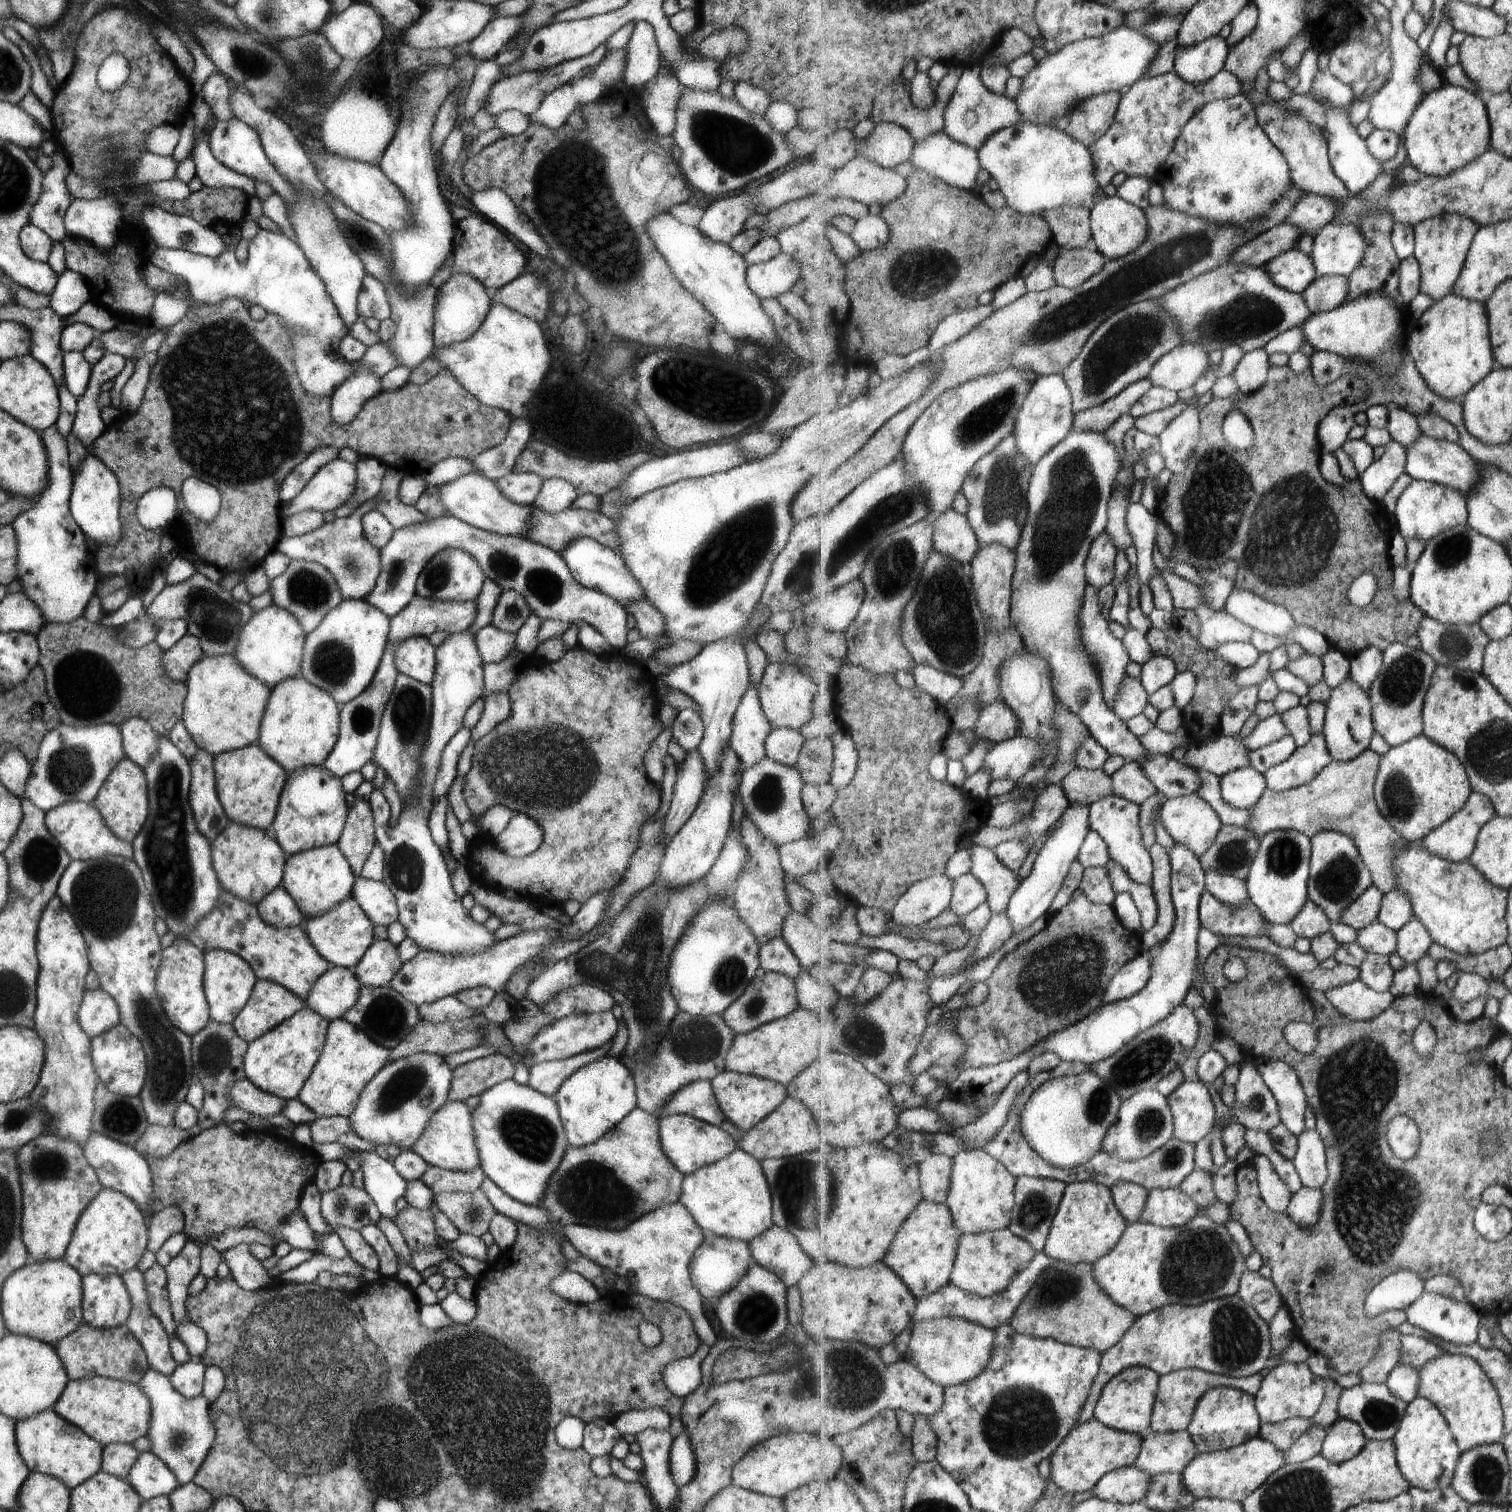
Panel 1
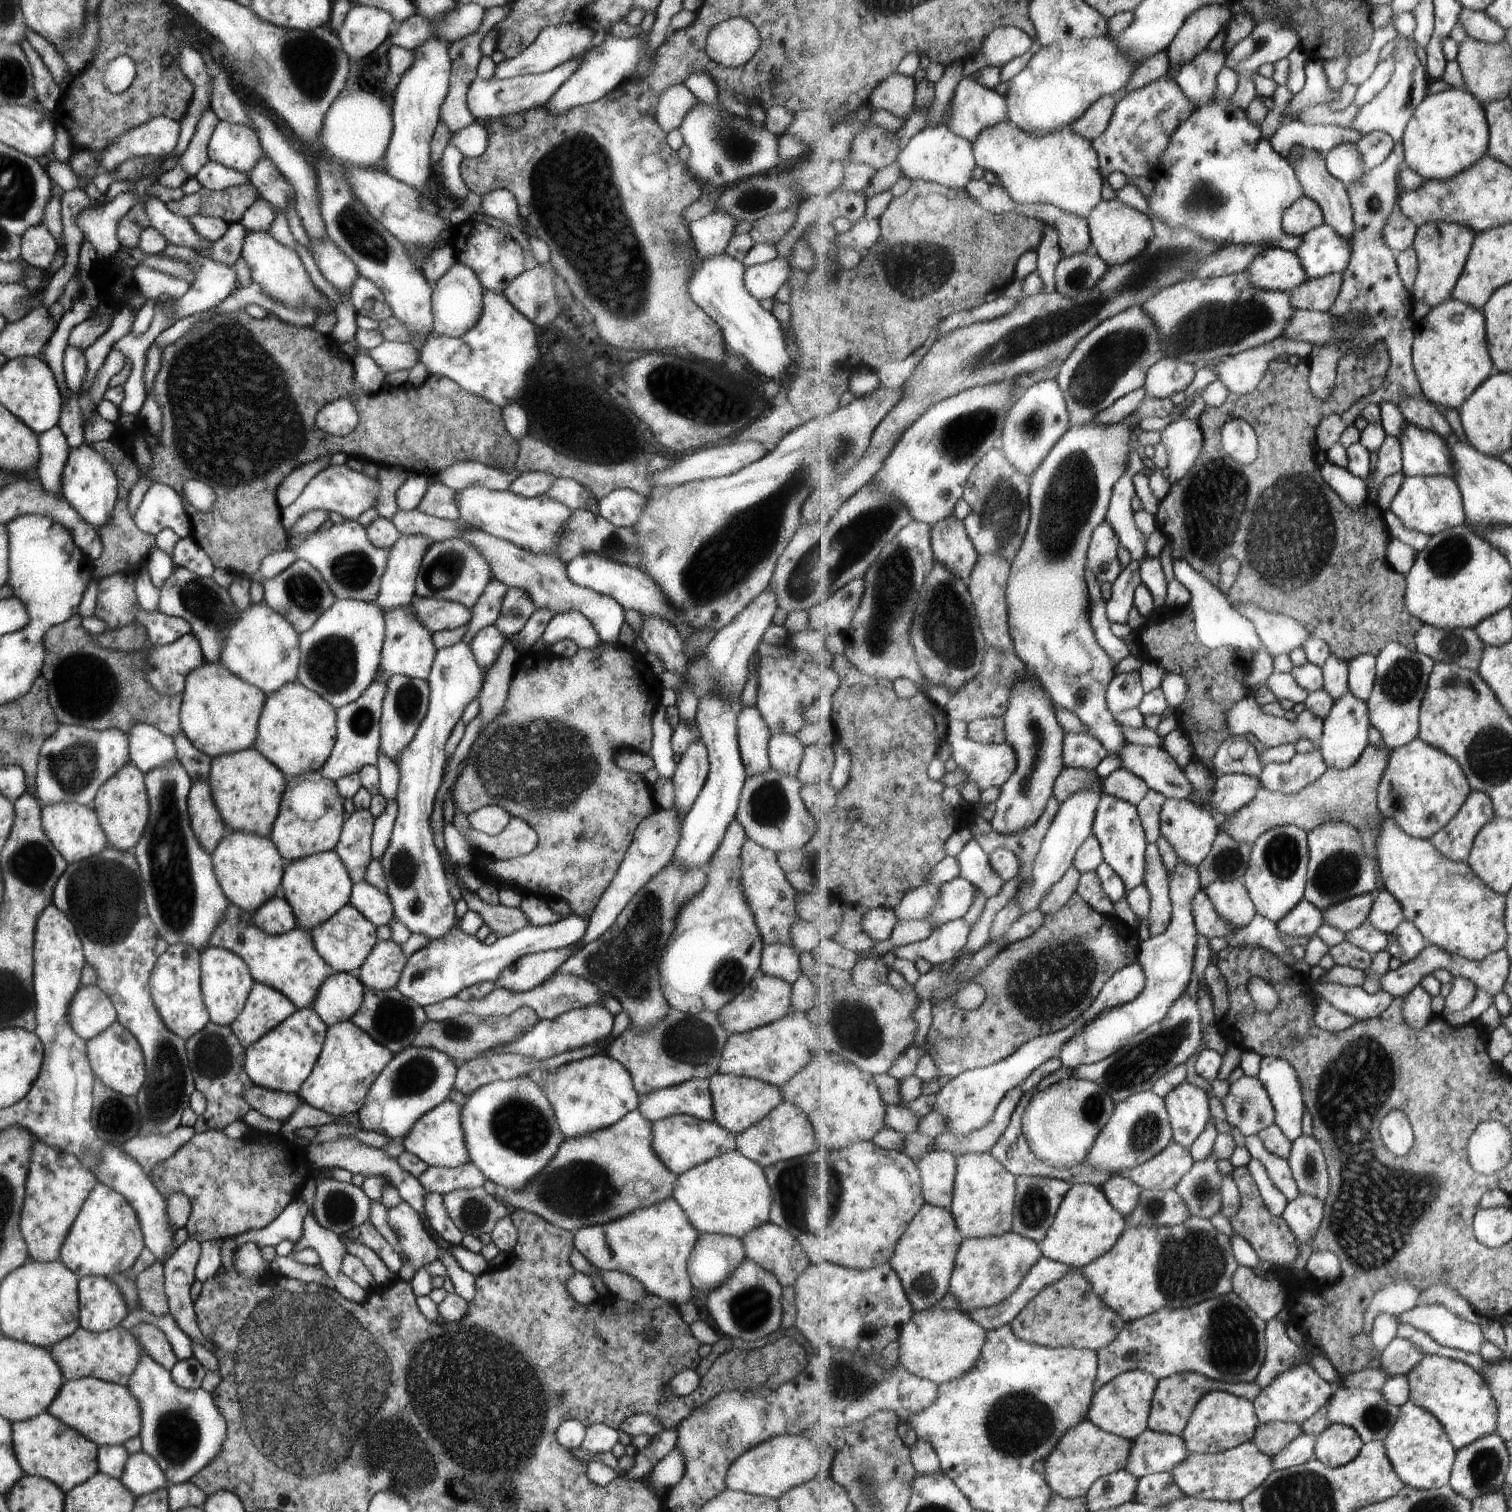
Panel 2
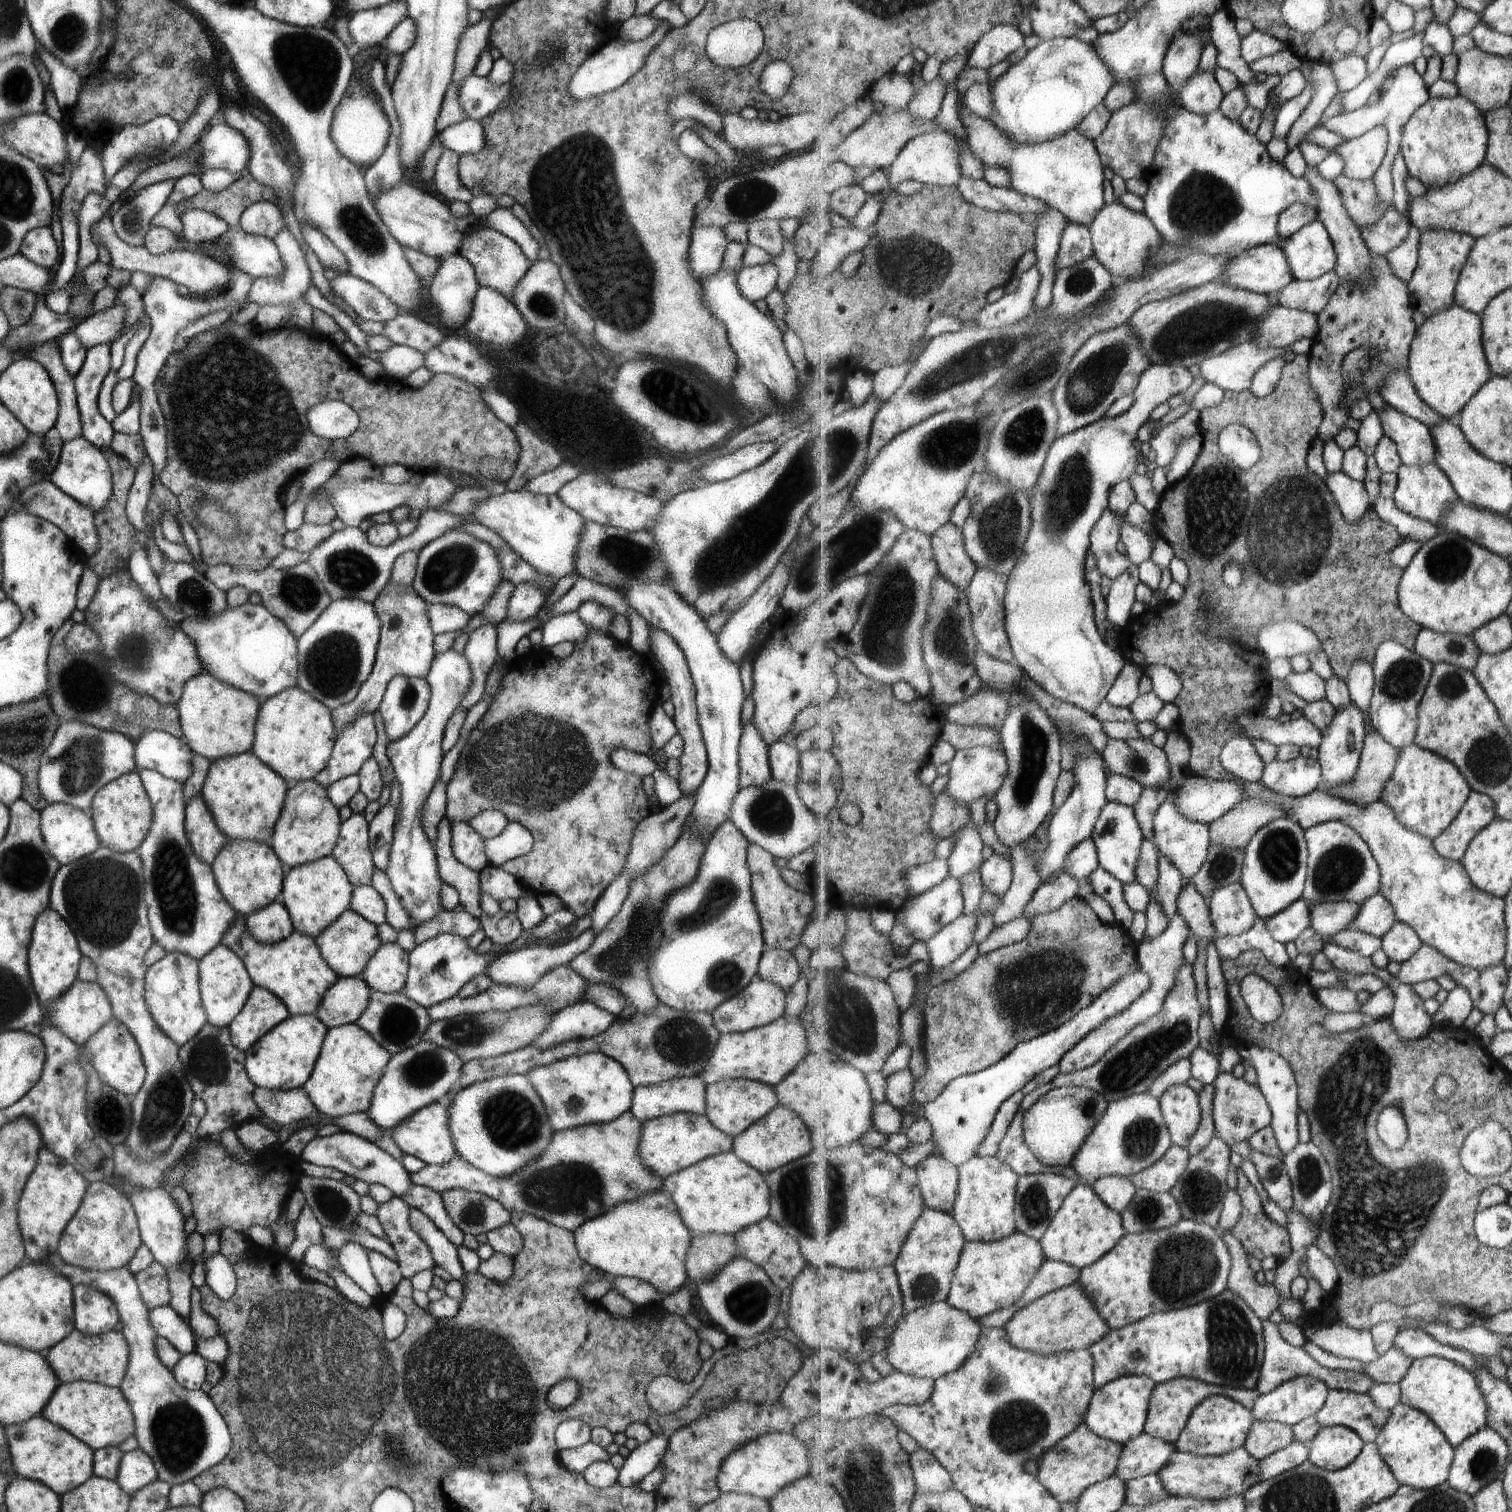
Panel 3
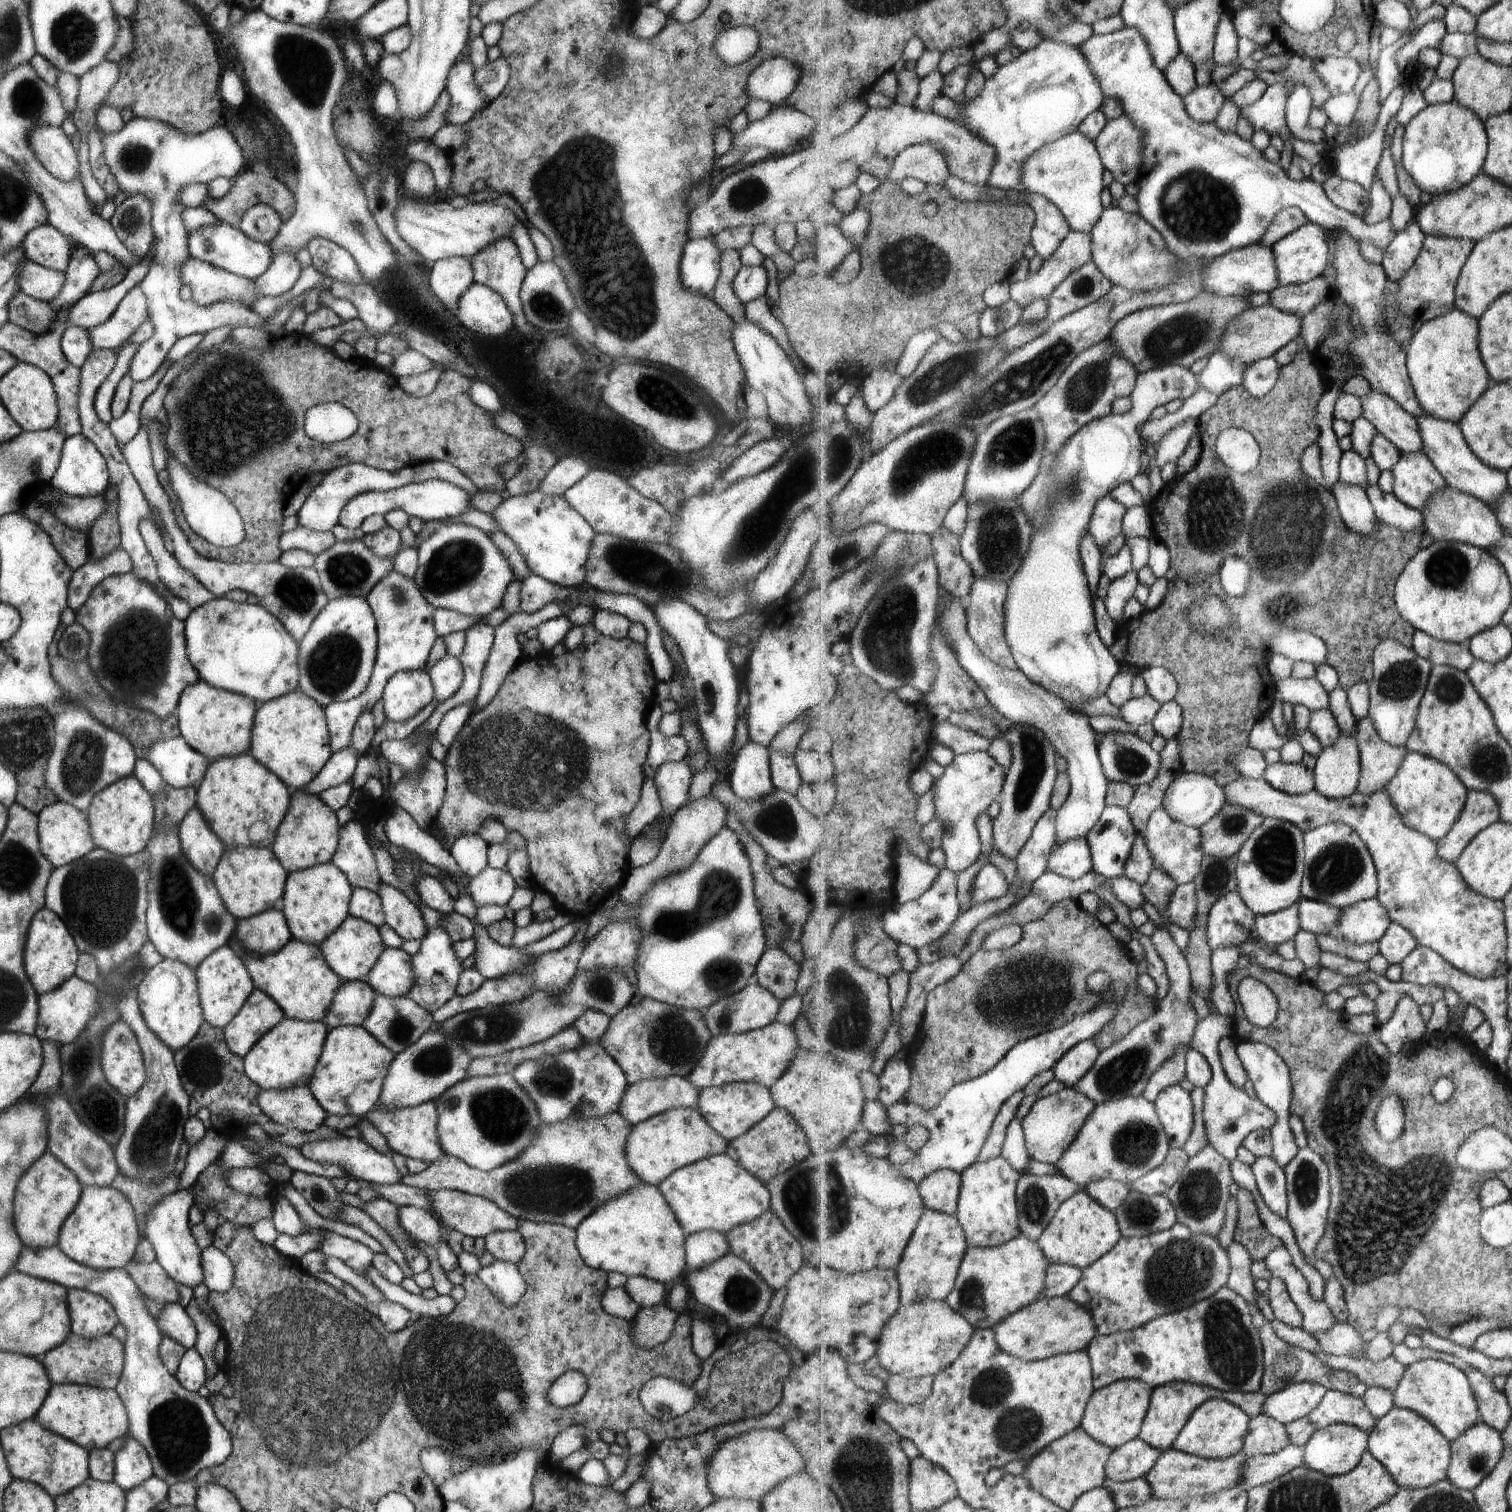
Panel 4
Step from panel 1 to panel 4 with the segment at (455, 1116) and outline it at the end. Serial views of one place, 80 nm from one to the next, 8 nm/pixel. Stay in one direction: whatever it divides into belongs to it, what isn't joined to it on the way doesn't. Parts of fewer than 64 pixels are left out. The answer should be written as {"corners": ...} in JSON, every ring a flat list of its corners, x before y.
{"corners":[[426,1101,411,1108,395,1108,395,1110,374,1107,364,1116,375,1130,379,1130,385,1136,389,1148,405,1158,431,1163,444,1155,437,1136,437,1108,434,1101]]}

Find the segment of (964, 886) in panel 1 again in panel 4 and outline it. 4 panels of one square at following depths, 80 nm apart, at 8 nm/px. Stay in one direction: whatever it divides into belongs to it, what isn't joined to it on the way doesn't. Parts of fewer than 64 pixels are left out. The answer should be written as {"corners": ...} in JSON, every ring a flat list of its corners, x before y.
{"corners":[[944,867,931,890,927,890,923,896,912,902,893,903,887,906,882,928,897,943,911,946,915,951,937,943,939,938,951,930,962,914,961,904,957,898,957,876,958,874,953,874,949,868]]}

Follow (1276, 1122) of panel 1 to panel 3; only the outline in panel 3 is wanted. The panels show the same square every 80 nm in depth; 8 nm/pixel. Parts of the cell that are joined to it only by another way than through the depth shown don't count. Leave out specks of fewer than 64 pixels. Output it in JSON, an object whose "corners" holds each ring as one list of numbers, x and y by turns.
{"corners":[[1223,1070,1214,1084,1213,1120,1218,1138,1223,1138,1229,1145,1239,1141,1248,1142,1257,1132,1272,1124,1271,1108,1257,1084,1249,1084,1243,1079,1237,1079,1232,1073,1225,1074]]}

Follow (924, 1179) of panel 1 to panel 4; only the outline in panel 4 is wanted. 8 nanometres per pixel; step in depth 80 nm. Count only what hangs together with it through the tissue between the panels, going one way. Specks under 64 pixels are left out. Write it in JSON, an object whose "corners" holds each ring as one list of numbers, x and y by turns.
{"corners":[[935,1170,926,1180,921,1180,919,1191,926,1208,954,1216,958,1212,962,1185,963,1178,959,1172]]}

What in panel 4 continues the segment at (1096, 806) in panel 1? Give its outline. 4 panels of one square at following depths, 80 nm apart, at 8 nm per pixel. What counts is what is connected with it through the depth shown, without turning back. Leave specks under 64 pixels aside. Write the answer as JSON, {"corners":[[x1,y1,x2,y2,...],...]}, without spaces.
{"corners":[[1107,805,1099,823,1087,836,1087,844,1091,850,1093,860,1093,873,1102,875,1107,879,1125,877,1127,860,1131,860,1135,844,1138,841,1139,832,1131,820,1131,814,1127,808,1121,805]]}

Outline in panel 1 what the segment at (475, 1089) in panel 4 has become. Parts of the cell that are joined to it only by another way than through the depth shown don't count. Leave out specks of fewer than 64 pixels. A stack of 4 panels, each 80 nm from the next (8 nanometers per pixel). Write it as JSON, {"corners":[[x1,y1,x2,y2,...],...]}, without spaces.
{"corners":[[512,1079,497,1082,478,1096,479,1104,471,1109,471,1126,484,1177,509,1198,540,1208,545,1184,568,1146,557,1102]]}

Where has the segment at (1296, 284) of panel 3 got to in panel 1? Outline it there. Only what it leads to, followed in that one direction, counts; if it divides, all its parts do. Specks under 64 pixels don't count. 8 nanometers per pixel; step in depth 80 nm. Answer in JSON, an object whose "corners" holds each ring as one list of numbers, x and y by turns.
{"corners":[[1344,275,1321,276,1303,293,1307,306,1313,314,1329,312,1347,303,1349,294,1349,277]]}

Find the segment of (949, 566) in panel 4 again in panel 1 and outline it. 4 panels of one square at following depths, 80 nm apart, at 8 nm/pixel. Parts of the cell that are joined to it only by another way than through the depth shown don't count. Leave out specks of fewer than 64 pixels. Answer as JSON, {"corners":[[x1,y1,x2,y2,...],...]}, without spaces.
{"corners":[[947,510,934,522,934,550,951,556,959,564,970,564,980,550,975,530,969,518,957,510]]}

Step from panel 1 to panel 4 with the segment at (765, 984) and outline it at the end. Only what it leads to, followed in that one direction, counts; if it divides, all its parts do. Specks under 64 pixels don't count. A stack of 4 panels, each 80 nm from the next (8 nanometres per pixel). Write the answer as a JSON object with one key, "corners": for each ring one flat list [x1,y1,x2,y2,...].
{"corners":[[753,975,742,990,713,1002,709,1008,705,1009,703,1011,703,1020,705,1020,707,1028,711,1030,712,1036,750,1032,774,1022,780,1004,781,1001,775,998,773,992,769,992,769,988,761,988,757,984]]}

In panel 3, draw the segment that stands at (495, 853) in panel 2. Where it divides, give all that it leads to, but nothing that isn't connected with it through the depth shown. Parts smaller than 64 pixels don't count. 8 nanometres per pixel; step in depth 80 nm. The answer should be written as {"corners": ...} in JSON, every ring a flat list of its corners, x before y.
{"corners":[[508,821,495,838,483,838,486,865,501,867,501,864,525,855,532,847,531,836,519,822]]}

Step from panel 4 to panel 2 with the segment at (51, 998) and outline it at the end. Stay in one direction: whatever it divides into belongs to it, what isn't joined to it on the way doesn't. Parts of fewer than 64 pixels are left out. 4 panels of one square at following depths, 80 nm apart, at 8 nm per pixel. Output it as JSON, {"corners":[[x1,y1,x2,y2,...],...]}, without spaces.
{"corners":[[95,986,77,988,67,1008,67,1020,73,1032,87,1041,116,1021,116,1011,108,997]]}

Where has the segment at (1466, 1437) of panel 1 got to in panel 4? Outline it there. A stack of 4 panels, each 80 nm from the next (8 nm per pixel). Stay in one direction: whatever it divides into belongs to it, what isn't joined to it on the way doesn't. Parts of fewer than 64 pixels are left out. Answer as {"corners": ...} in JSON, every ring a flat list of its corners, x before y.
{"corners":[[1426,1359,1407,1367,1395,1392,1395,1405,1427,1418,1451,1443,1483,1422,1479,1400,1470,1378,1462,1369,1443,1360]]}

